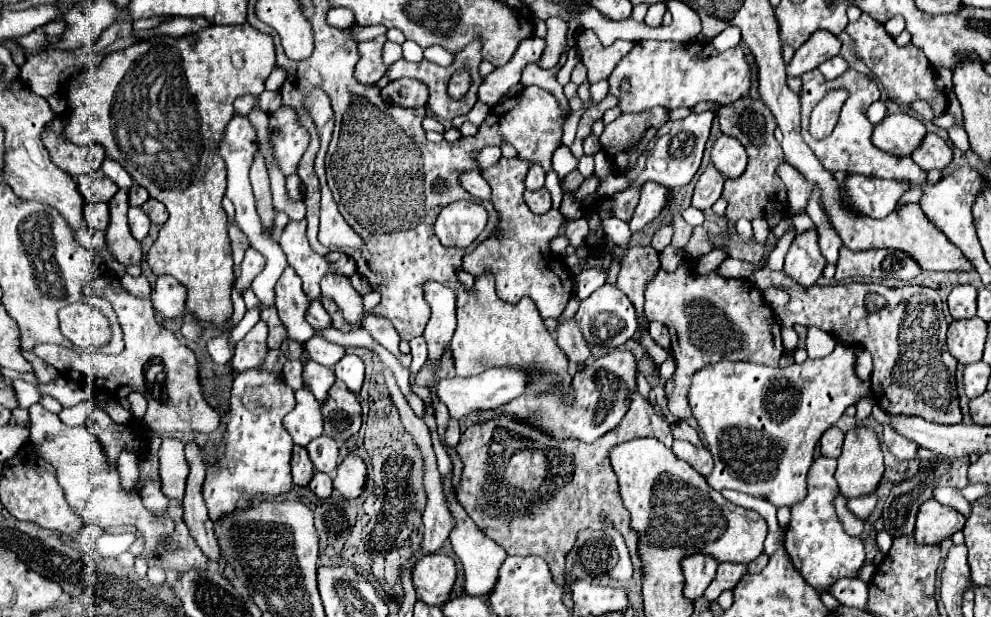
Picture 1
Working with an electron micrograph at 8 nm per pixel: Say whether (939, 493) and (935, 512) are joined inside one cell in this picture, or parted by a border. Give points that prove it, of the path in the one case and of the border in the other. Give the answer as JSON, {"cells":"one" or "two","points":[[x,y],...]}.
{"cells":"two","points":[[932,498],[944,505],[952,506],[967,518]]}

